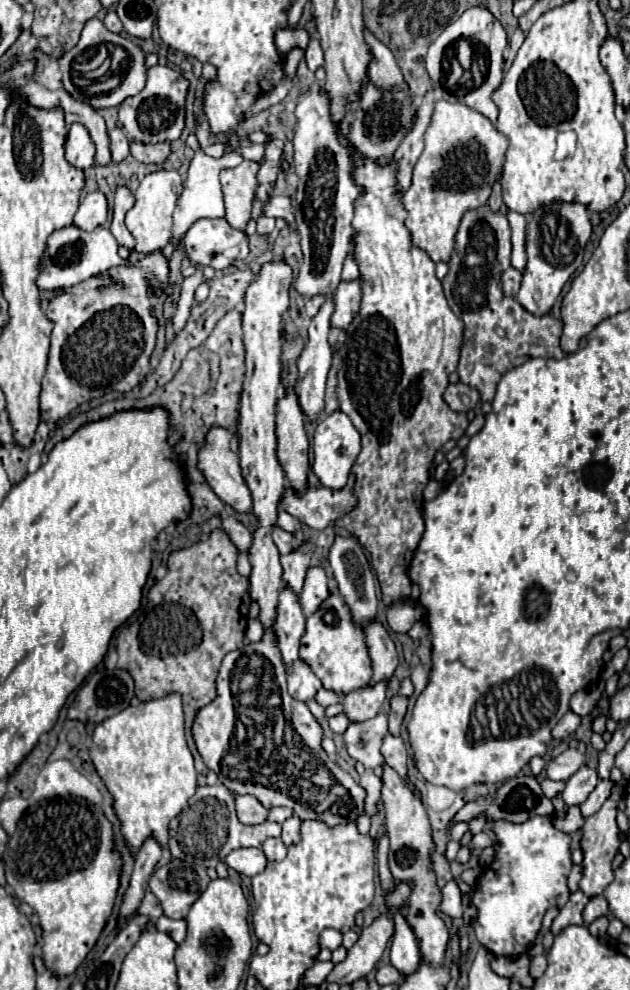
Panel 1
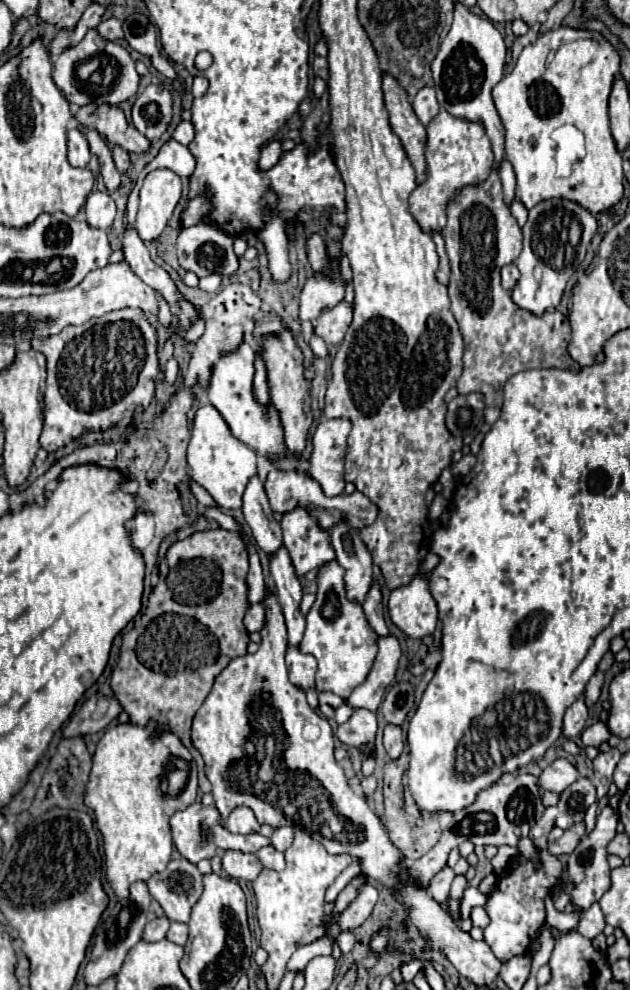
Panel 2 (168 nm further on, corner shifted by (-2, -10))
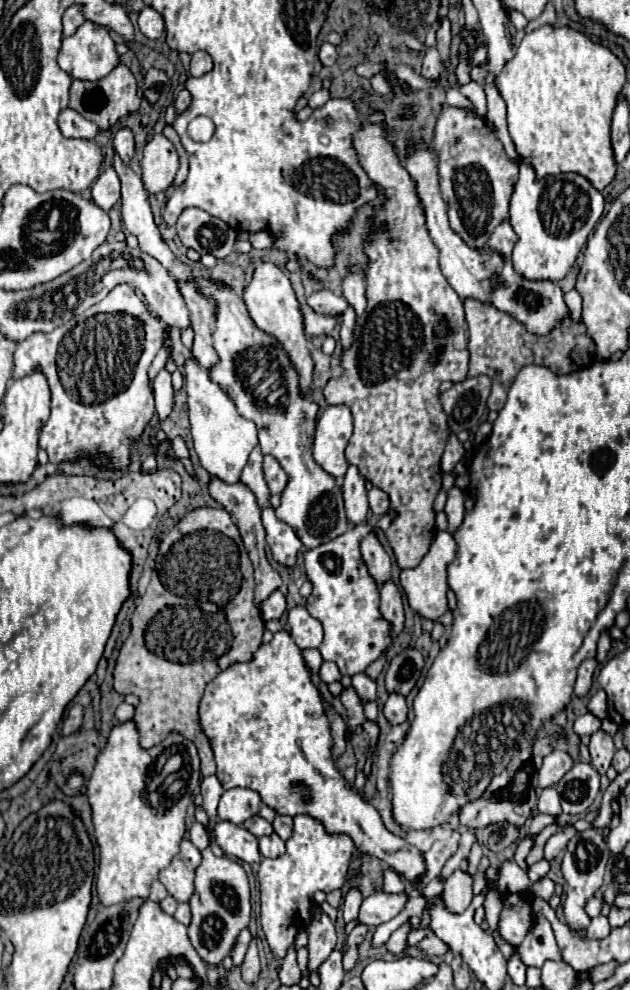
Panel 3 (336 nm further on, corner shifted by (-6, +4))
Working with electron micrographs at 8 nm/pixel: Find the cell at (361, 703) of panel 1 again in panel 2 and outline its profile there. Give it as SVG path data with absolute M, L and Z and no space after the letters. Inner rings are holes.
M394 636L388 638L378 638L378 656L376 662L362 686L358 686L350 696L348 696L348 706L358 710L366 708L370 712L376 712L384 700L386 688L394 682L398 660L400 660L400 646Z

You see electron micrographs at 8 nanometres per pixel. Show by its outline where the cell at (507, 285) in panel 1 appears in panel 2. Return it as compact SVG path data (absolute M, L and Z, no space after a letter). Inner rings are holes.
M514 264L504 266L504 270L502 270L502 286L504 286L508 292L512 292L512 290L516 288L518 280L520 280L520 272L518 272L518 268L516 268Z

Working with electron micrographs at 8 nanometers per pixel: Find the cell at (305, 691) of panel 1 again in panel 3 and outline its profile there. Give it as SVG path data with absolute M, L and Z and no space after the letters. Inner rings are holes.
M294 606L288 612L288 632L298 648L318 648L322 642L322 624L310 616L306 606Z

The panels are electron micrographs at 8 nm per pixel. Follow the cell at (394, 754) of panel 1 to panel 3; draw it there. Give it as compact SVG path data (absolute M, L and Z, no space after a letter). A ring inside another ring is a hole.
M392 692L384 704L384 716L388 718L388 722L390 724L402 724L406 720L406 712L408 712L408 708L406 708L404 696Z

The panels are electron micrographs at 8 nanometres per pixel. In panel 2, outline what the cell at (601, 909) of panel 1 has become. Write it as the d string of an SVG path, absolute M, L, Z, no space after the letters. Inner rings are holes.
M596 902L594 906L590 906L586 912L584 912L584 916L582 916L582 920L580 920L580 924L578 924L578 932L582 934L582 936L586 936L586 938L596 938L602 930L604 930L604 926L606 926L606 922L604 922L604 914L602 914L602 910L600 910L600 904Z

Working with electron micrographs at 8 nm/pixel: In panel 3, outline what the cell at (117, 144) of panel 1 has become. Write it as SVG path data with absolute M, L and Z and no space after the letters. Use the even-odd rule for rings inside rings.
M120 128L114 136L114 150L122 158L124 164L130 164L134 156L134 136L130 128Z

